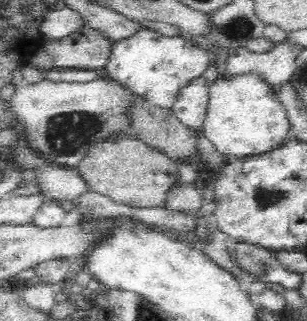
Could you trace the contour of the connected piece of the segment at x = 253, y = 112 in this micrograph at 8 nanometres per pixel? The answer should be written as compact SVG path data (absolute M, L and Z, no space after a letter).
M253 72L229 74L228 76L219 74L217 79L206 81L206 86L208 102L202 140L207 140L208 145L214 148L217 154L236 159L267 153L267 150L276 148L288 136L290 125L286 109L279 101L278 94L273 91L272 86L267 84L259 74Z

